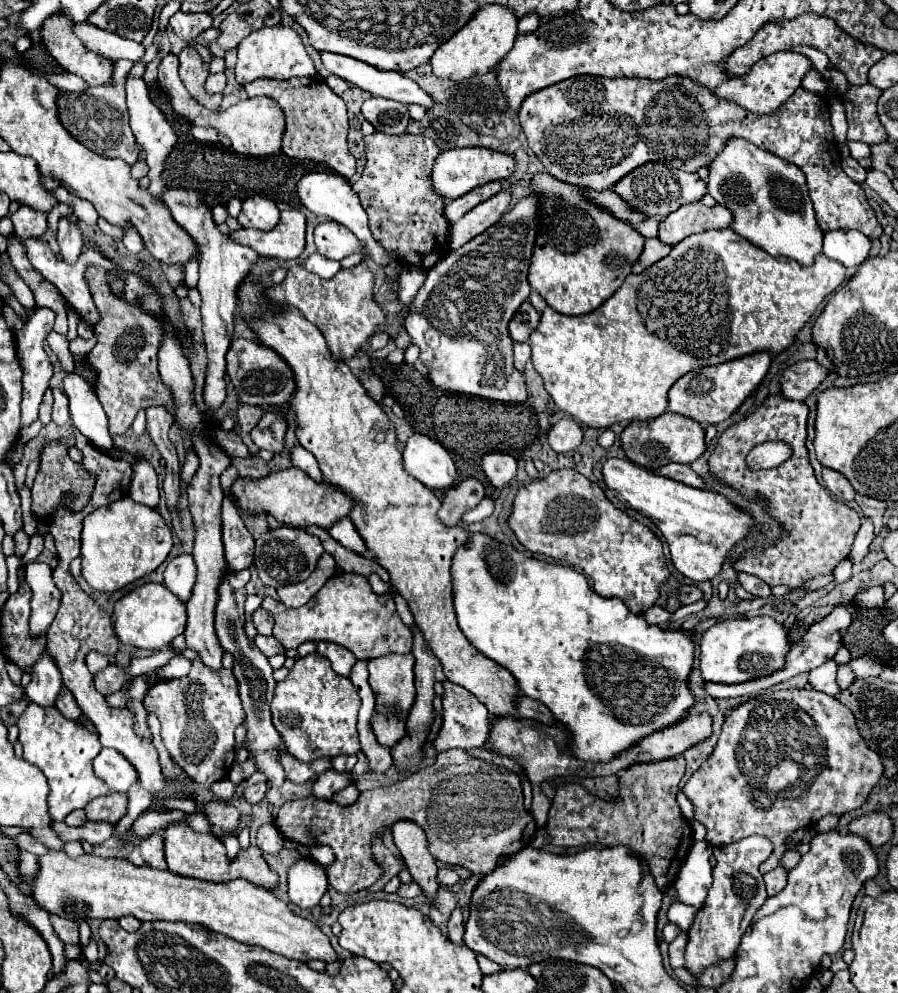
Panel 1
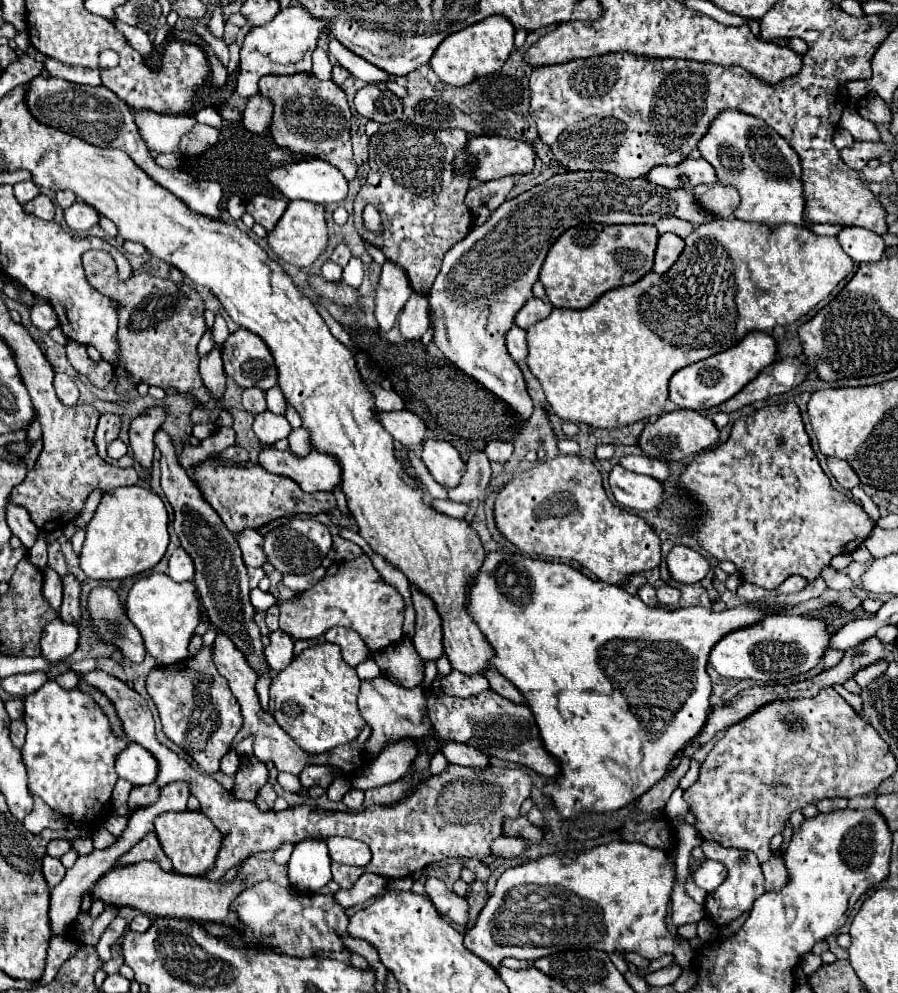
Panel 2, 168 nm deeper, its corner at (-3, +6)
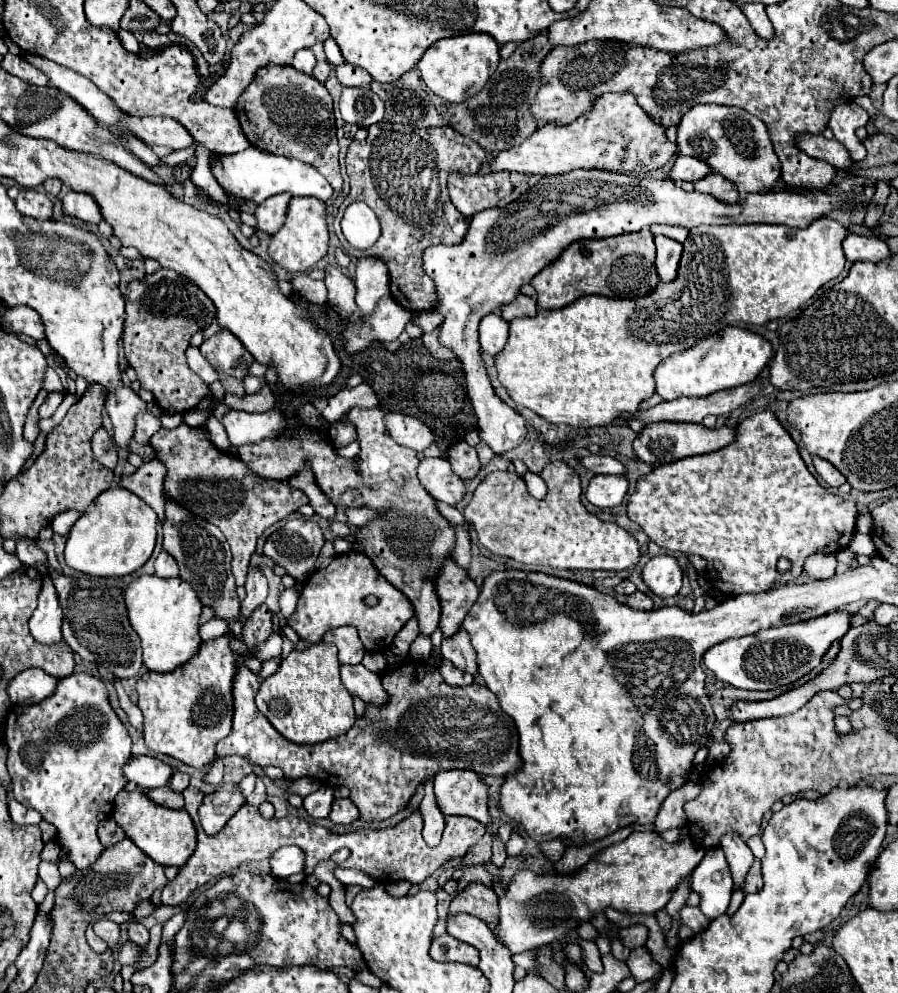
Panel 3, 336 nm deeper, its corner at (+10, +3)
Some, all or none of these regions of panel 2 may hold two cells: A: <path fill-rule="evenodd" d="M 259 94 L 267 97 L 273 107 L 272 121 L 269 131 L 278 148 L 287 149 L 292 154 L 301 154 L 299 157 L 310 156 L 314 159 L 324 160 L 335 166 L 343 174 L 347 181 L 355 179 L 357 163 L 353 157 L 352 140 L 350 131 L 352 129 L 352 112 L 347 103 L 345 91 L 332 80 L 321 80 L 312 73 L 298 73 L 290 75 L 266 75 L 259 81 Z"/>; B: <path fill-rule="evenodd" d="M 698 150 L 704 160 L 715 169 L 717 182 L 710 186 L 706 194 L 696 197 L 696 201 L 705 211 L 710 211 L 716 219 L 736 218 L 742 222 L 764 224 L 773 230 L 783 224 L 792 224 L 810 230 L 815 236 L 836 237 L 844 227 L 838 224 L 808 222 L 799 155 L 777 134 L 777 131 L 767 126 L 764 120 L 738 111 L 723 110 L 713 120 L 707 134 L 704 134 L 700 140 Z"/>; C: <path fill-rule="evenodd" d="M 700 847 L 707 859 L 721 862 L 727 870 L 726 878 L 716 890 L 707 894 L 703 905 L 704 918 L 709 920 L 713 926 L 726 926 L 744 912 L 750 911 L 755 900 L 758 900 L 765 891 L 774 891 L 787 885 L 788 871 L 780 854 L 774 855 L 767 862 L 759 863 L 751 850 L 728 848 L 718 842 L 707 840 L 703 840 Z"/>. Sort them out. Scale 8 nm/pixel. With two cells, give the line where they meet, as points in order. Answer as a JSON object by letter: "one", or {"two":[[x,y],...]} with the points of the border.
{"A":"one","B":{"two":[[717,182],[723,185],[730,185],[738,194],[739,202],[733,210],[734,217]]},"C":{"two":[[761,863],[760,867],[765,890]]}}

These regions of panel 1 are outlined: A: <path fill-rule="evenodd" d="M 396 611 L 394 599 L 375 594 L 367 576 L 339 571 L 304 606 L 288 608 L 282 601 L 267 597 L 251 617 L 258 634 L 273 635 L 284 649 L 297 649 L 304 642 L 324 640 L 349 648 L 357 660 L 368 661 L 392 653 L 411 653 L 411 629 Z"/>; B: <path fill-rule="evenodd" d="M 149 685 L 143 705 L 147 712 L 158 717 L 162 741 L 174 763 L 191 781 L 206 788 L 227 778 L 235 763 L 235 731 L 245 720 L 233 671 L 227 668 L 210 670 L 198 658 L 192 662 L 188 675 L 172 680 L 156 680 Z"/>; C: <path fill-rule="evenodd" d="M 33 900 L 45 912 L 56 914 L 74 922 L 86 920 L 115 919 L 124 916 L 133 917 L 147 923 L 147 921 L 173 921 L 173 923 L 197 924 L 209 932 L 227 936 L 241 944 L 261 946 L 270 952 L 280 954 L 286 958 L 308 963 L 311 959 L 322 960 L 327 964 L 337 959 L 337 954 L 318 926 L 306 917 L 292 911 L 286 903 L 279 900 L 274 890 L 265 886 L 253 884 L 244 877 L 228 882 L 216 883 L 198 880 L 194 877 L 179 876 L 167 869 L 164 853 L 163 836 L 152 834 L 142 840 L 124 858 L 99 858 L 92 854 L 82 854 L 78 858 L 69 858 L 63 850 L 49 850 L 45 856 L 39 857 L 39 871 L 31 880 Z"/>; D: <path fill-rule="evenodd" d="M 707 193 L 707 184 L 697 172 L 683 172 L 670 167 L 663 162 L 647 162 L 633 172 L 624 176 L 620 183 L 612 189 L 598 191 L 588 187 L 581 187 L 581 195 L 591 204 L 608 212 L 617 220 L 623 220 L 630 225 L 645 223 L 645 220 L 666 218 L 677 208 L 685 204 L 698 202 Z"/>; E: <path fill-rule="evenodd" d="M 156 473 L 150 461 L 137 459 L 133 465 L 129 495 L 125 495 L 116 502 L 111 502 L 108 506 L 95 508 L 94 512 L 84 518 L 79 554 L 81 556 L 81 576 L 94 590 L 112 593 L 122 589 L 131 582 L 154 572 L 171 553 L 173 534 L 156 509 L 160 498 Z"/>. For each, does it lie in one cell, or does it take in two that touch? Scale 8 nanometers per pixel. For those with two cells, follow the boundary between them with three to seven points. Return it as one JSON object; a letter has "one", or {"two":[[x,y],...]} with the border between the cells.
{"A":{"two":[[261,607],[274,621],[273,634]]},"B":"one","C":{"two":[[125,859],[136,865],[149,865],[158,869],[166,869]]},"D":{"two":[[611,189],[630,204],[649,217]]},"E":{"two":[[128,496],[139,503],[144,503],[155,509]]}}

